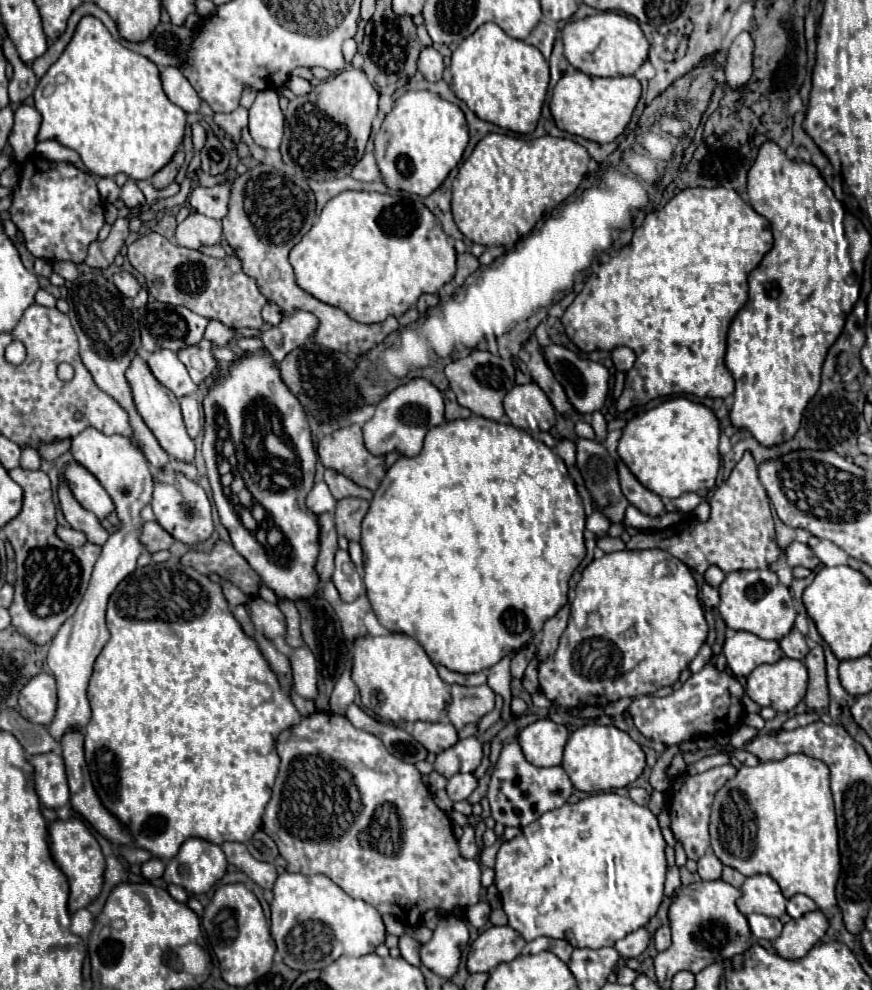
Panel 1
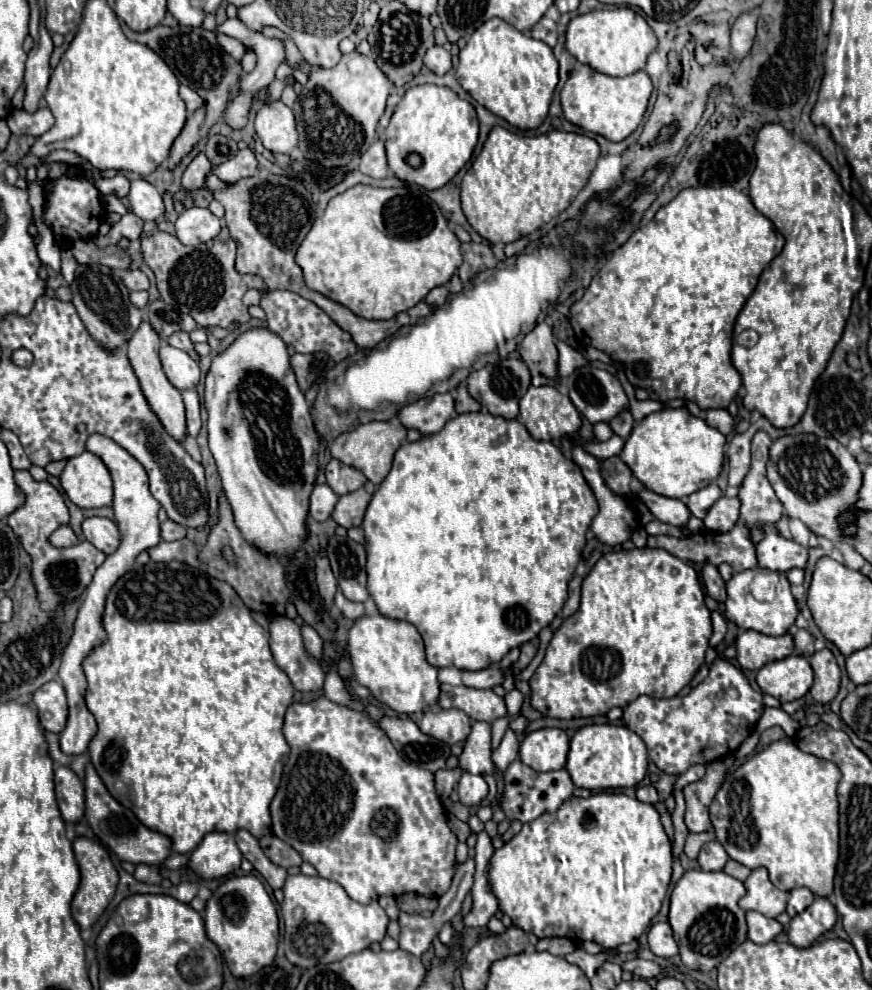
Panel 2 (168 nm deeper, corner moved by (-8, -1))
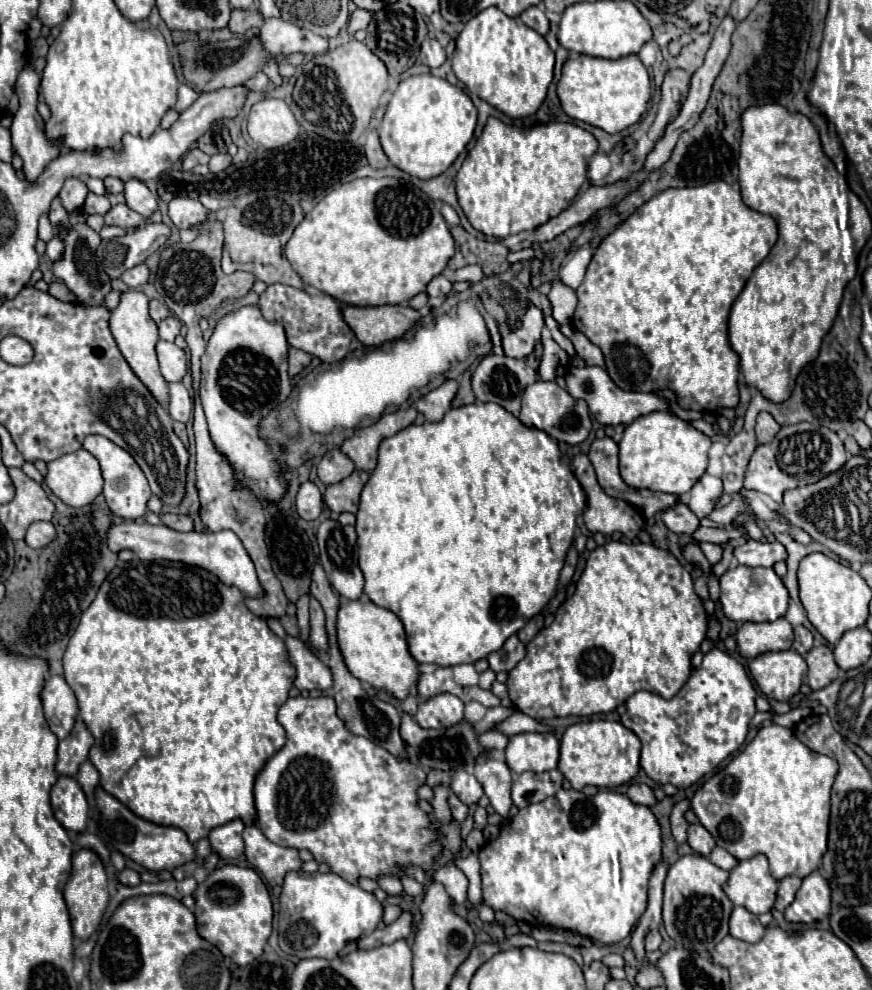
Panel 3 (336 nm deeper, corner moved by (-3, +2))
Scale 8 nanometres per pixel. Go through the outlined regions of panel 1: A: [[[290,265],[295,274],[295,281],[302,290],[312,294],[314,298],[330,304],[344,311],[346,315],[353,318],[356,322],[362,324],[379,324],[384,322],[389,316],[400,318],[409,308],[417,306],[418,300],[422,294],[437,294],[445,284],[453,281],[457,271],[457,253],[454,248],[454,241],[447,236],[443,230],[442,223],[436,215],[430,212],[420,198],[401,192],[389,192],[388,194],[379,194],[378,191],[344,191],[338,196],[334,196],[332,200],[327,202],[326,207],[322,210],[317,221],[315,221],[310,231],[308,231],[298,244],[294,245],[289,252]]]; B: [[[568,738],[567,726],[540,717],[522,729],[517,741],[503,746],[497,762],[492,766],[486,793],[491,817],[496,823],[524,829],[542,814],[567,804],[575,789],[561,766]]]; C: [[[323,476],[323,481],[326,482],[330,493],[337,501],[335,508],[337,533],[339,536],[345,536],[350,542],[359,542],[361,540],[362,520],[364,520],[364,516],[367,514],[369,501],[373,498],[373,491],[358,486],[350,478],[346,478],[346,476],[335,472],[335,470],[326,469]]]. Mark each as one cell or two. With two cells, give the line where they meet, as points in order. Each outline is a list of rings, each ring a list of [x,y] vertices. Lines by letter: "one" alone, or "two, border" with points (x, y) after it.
A: one
B: two, border (517, 741), (523, 755), (535, 765), (542, 767), (560, 765)
C: two, border (337, 501), (344, 497), (359, 497), (368, 501)

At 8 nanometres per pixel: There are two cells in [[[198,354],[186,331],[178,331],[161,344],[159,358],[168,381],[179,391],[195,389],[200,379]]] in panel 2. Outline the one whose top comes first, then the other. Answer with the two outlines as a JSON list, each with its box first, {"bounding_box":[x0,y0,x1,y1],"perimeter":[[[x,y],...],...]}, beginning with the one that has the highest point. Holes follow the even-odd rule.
[{"bounding_box":[166,331,199,361],"perimeter":[[[178,331],[172,334],[170,338],[167,338],[166,341],[168,344],[170,344],[170,346],[177,347],[177,349],[182,351],[186,351],[186,353],[192,356],[194,360],[198,361],[199,355],[193,349],[193,342],[186,331]]]},{"bounding_box":[159,341,200,391],"perimeter":[[[167,341],[161,344],[159,358],[168,381],[179,391],[195,389],[200,379],[200,367],[192,356],[172,347]]]}]

